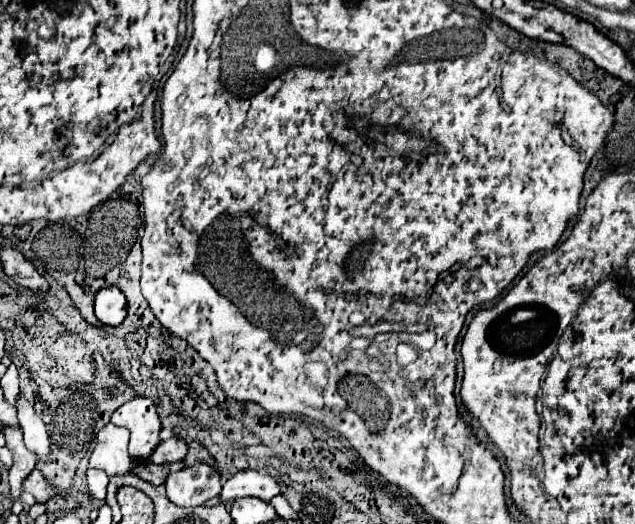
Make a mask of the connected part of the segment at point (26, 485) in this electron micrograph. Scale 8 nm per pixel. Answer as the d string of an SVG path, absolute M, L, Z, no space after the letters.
M33 469L29 477L23 481L23 491L31 493L37 499L37 503L45 503L49 497L59 495L59 491L43 479L43 473L39 469Z

